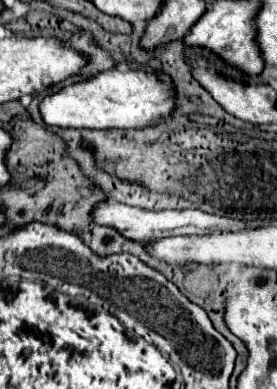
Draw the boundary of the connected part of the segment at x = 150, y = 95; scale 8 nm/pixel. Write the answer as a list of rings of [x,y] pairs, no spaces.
[[[107,70],[87,80],[63,86],[53,94],[39,96],[39,112],[47,126],[57,128],[89,128],[89,130],[109,130],[109,128],[143,128],[169,116],[175,108],[175,98],[171,92],[171,80],[165,76],[155,76],[147,72],[119,72]]]

